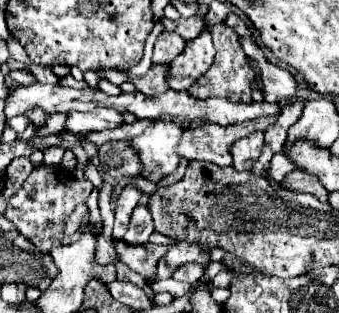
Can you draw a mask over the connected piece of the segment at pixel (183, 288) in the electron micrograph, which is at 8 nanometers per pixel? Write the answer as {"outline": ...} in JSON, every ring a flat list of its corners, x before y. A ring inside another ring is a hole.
{"outline":[[167,278,167,280,159,280,155,282,155,286,151,286,155,292,169,292,173,296,183,296,189,292,189,284,187,282,177,282,173,278]]}

